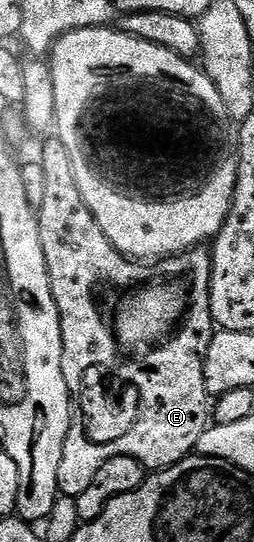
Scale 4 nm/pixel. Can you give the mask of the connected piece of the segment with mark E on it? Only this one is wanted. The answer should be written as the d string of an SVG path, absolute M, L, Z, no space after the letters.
M58 138L51 139L45 142L44 149L40 152L40 176L44 179L44 185L40 188L40 204L38 200L38 230L42 238L42 254L46 254L46 274L50 274L50 294L54 294L54 306L58 306L58 322L62 330L62 374L66 378L66 386L68 390L78 390L76 384L84 380L80 378L82 370L96 364L96 360L98 362L110 360L114 352L114 358L118 358L114 362L124 364L126 374L130 374L132 380L138 380L142 390L142 414L138 426L124 440L114 442L110 446L96 446L100 440L94 440L90 436L88 414L82 400L72 400L79 434L78 436L69 434L64 443L62 462L58 465L58 493L75 498L90 487L94 474L98 474L98 470L102 470L102 466L110 462L110 458L129 456L137 460L146 470L159 470L185 460L196 452L198 438L202 438L204 431L210 427L210 397L206 390L204 359L206 350L210 350L210 342L216 336L218 325L210 310L212 253L207 247L197 246L186 256L188 280L192 283L192 288L190 287L188 292L188 306L178 325L178 331L167 337L159 346L145 351L143 353L145 356L137 364L126 362L113 325L109 321L107 324L103 314L100 313L100 304L96 301L96 284L102 283L103 280L110 280L114 284L128 284L131 280L139 278L141 265L118 251L110 242L110 238L102 234L102 226L98 226L90 206L84 200L82 190L74 178L74 170L70 170L70 154L66 154L66 146L62 146Z

